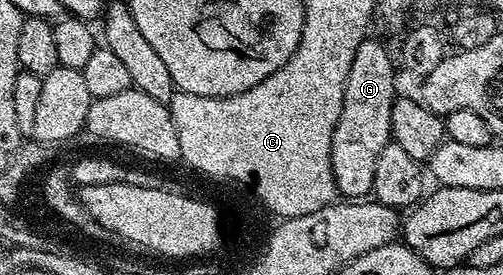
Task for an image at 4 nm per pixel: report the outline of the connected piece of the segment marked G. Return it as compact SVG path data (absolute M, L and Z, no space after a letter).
M366 36L363 44L359 44L359 52L355 52L355 60L351 60L351 72L347 72L343 108L331 142L333 179L342 199L361 200L372 195L375 163L393 132L391 108L399 97L396 73L394 55L392 58L388 48L376 42L373 36Z

